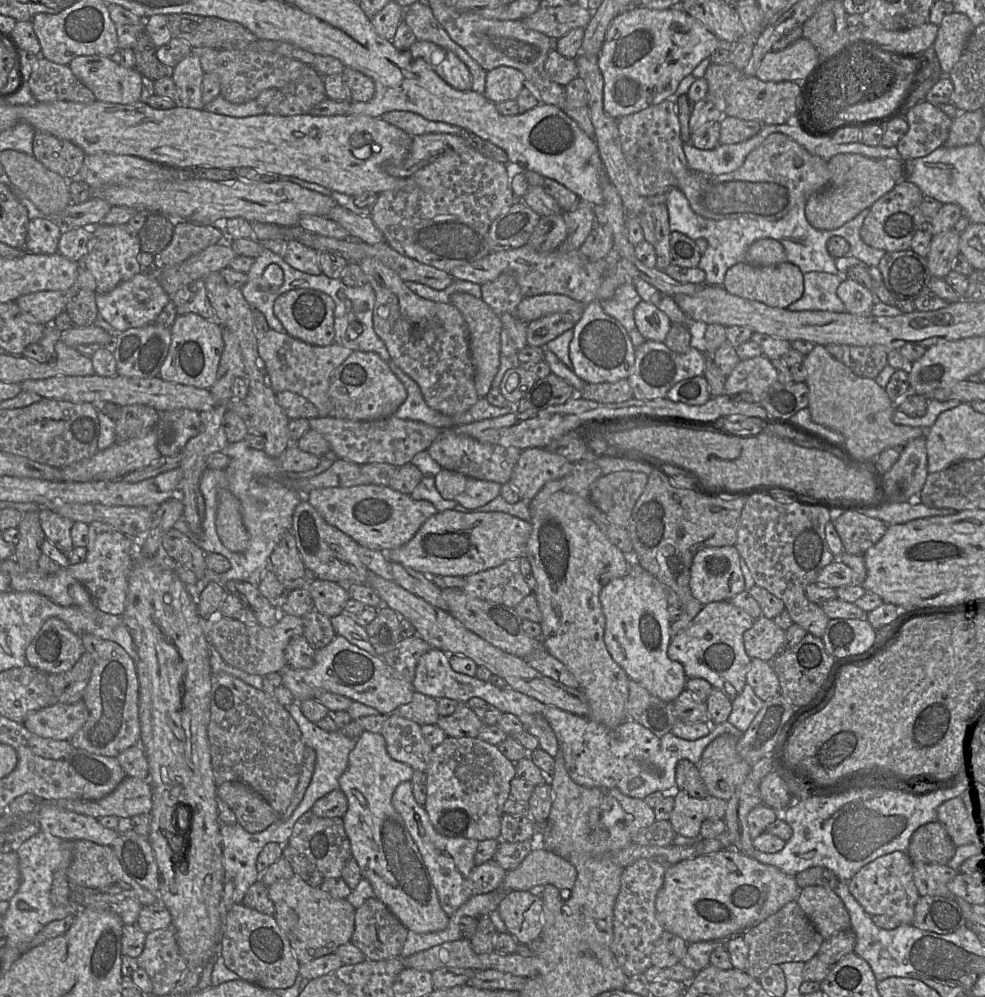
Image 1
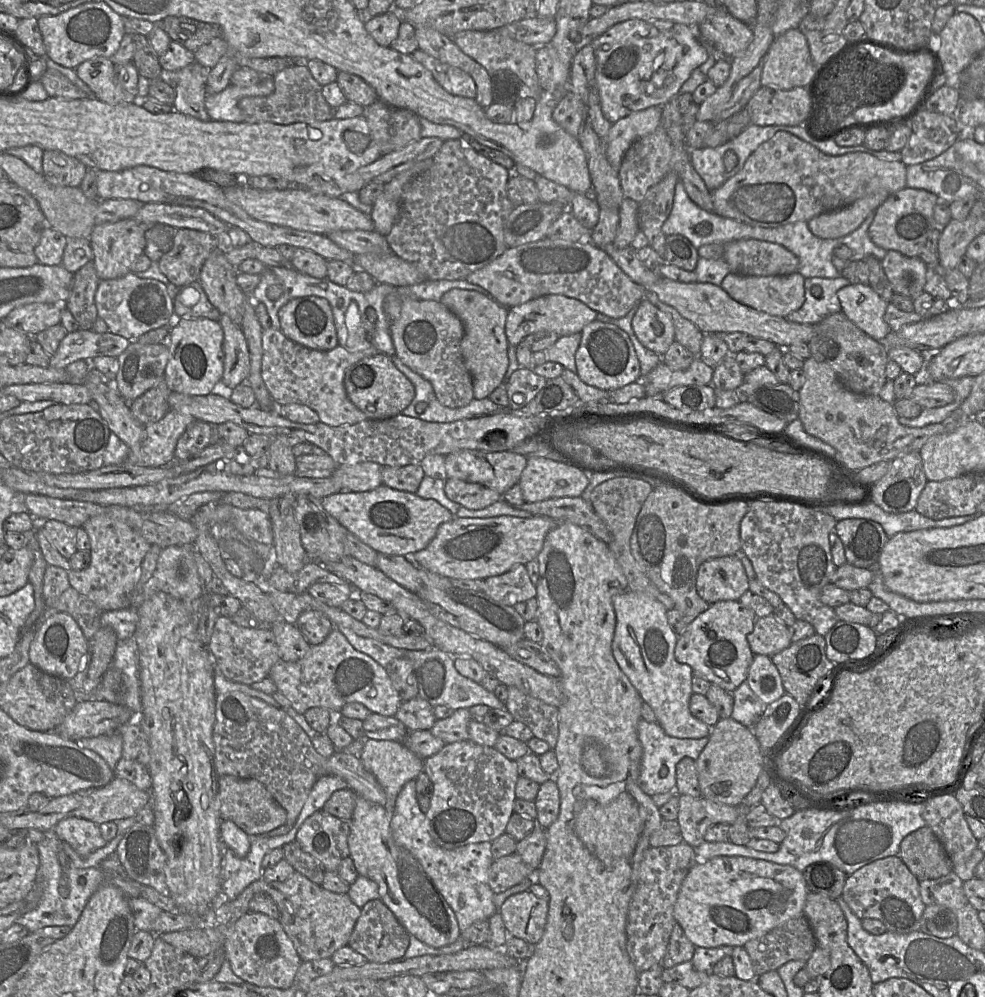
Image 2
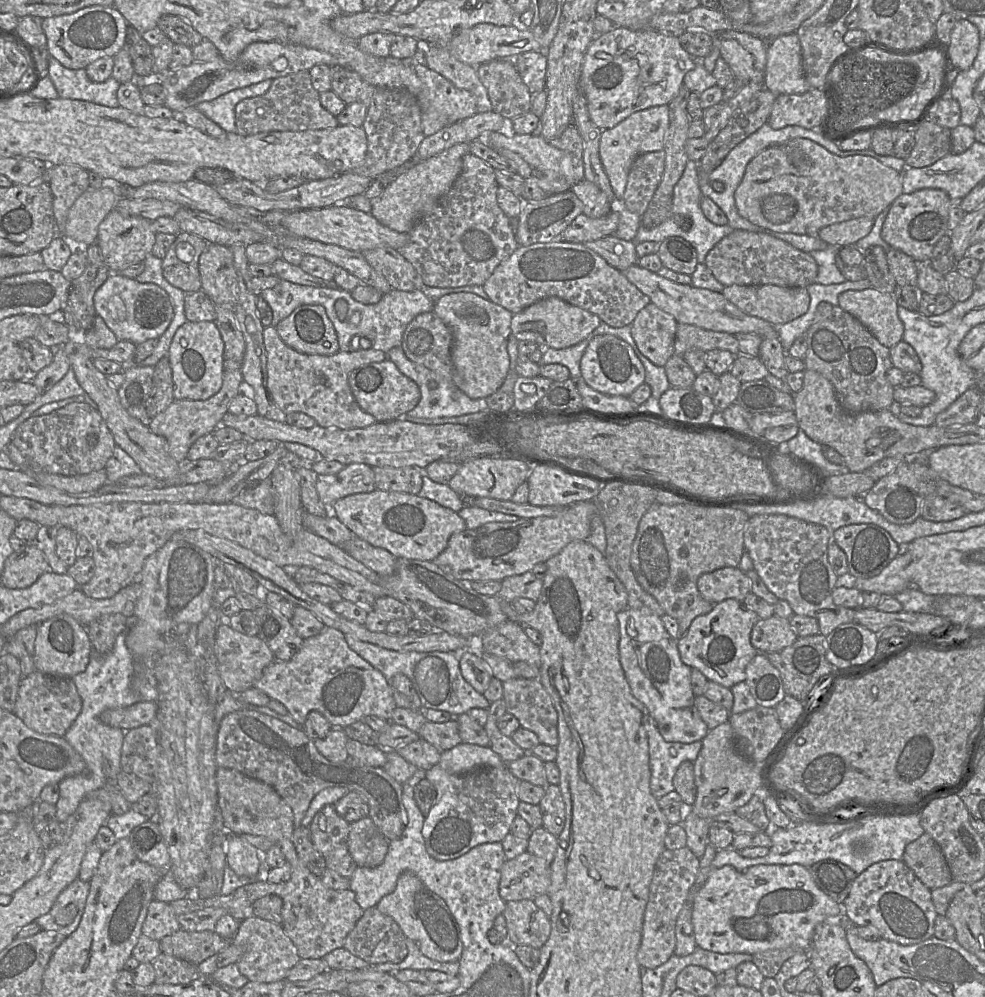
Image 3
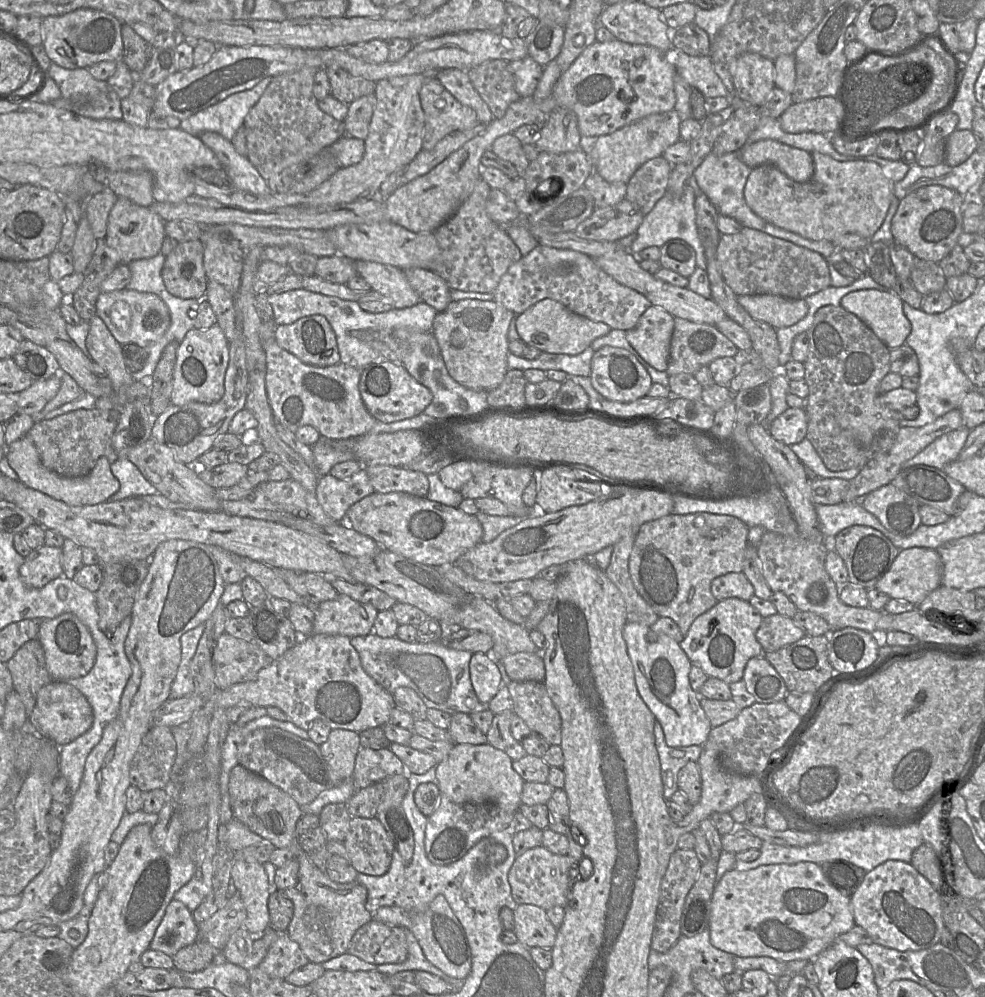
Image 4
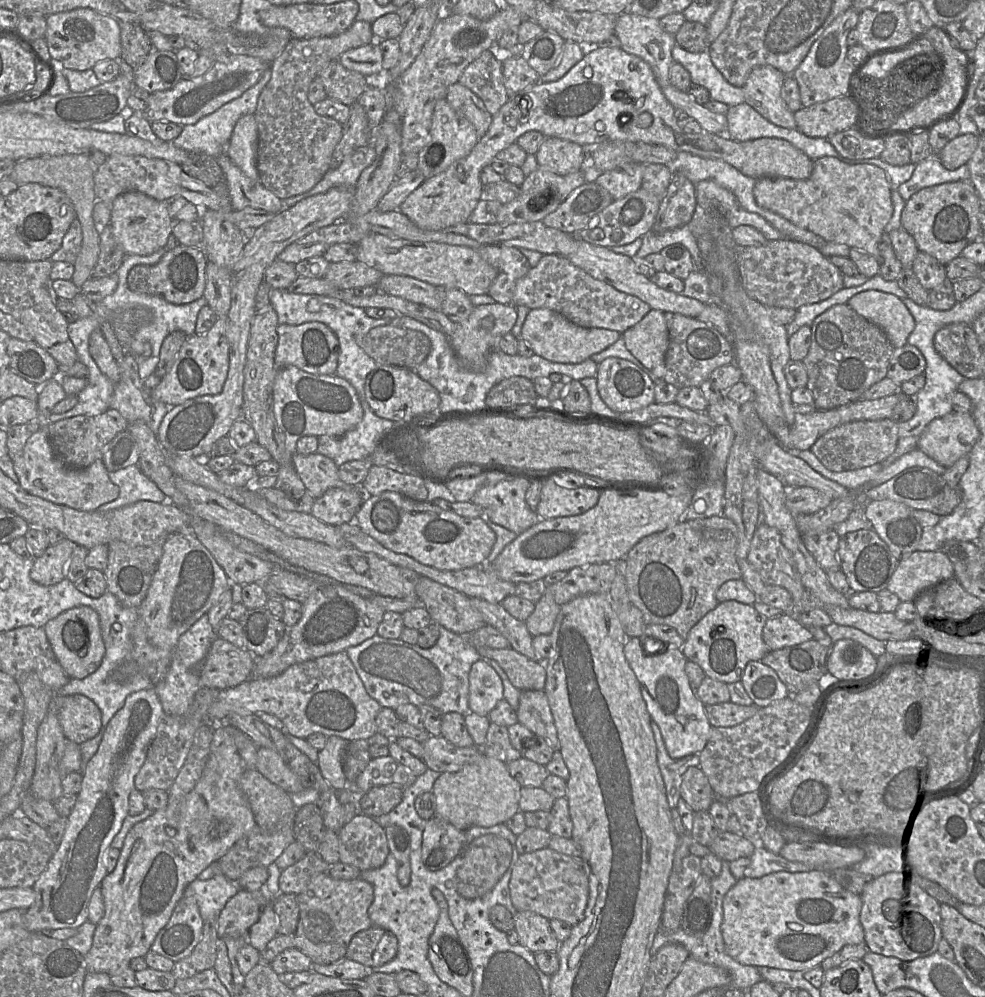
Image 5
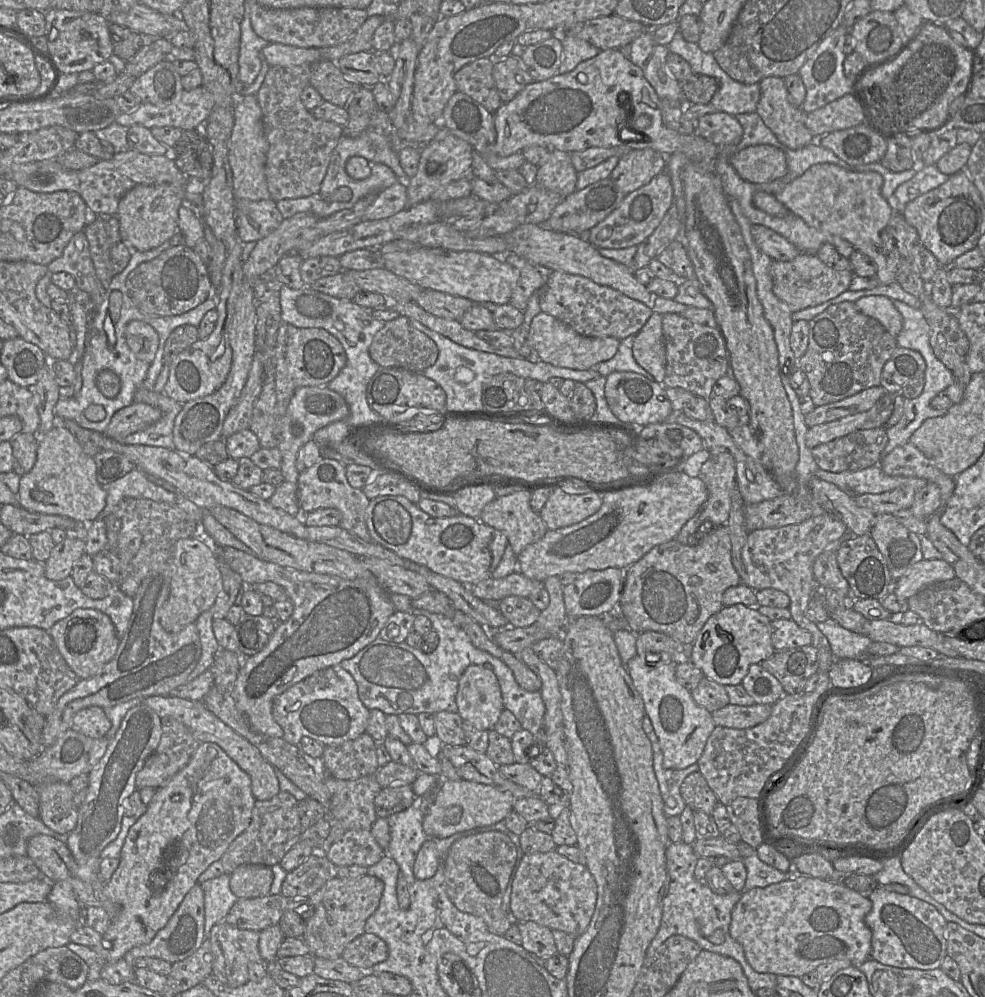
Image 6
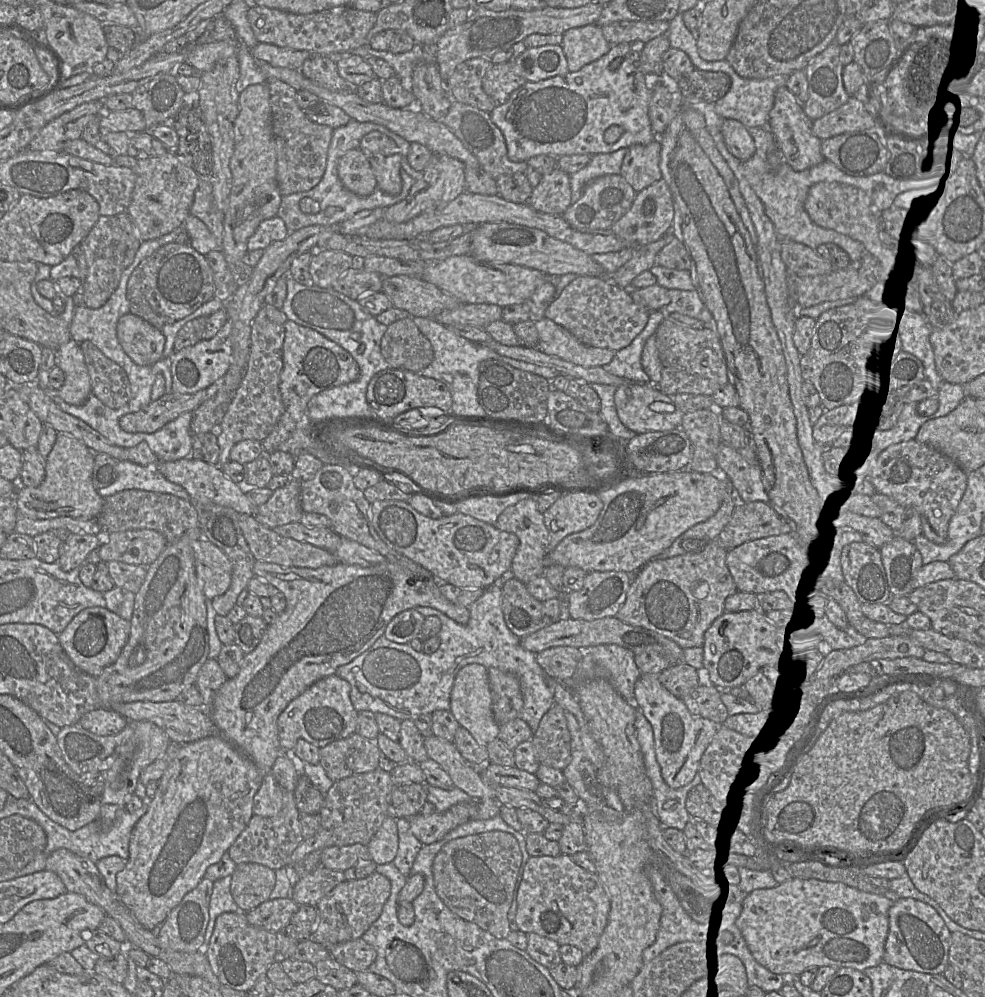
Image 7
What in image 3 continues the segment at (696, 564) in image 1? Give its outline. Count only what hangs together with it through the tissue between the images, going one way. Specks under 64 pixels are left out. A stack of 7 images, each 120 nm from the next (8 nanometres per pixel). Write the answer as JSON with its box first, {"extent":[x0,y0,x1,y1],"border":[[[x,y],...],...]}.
{"extent":[697,567,751,604],"border":[[[723,567],[701,574],[697,588],[701,596],[712,604],[729,598],[743,601],[751,592],[751,580],[739,567]]]}

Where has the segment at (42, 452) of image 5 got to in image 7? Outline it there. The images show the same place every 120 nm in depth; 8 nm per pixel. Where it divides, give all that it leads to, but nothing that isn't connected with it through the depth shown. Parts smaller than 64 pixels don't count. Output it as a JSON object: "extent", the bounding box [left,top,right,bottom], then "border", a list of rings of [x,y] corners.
{"extent":[15,433,104,520],"border":[[[58,433],[55,444],[45,458],[45,479],[37,487],[20,487],[15,493],[18,511],[31,518],[49,519],[69,516],[79,520],[95,520],[104,499],[92,483],[94,453],[71,435]]]}

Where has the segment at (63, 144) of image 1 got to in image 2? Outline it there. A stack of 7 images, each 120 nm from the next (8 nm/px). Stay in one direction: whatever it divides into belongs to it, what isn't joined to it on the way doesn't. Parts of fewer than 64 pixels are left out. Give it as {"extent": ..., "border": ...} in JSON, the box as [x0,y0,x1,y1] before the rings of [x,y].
{"extent":[43,150,88,187],"border":[[[44,150],[43,176],[56,186],[79,187],[88,167],[78,159],[58,150]]]}

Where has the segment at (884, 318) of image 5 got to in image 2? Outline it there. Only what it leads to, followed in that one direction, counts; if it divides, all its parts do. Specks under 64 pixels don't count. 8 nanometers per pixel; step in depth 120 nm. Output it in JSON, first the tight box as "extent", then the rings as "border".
{"extent":[838,284,891,341],"border":[[[850,284],[838,290],[841,312],[871,338],[881,341],[891,331],[884,320],[888,302],[883,300],[871,286]]]}

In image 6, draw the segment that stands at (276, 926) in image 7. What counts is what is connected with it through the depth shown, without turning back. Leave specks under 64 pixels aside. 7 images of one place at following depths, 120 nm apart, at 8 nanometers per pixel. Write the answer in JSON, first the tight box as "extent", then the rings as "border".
{"extent":[224,894,288,931],"border":[[[281,894],[257,898],[240,898],[232,906],[224,921],[239,929],[262,931],[279,924],[288,899]]]}

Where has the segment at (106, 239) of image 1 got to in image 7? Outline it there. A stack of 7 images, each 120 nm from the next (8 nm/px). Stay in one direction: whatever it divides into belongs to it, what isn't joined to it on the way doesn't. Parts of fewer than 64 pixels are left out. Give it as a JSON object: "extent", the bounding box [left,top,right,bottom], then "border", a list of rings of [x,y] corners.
{"extent":[113,151,199,241],"border":[[[167,151],[159,157],[140,159],[127,154],[113,157],[116,166],[124,166],[135,174],[131,203],[127,208],[141,241],[156,239],[180,227],[190,214],[199,176],[191,167],[183,164],[178,155]]]}

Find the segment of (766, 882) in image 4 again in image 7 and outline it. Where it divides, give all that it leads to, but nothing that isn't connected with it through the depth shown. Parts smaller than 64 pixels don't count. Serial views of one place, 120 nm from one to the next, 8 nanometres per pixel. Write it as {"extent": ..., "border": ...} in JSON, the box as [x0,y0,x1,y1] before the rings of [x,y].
{"extent":[745,878,894,981],"border":[[[795,878],[789,887],[772,895],[748,899],[745,912],[745,936],[757,961],[785,981],[800,980],[803,972],[819,967],[851,968],[864,972],[883,962],[889,931],[889,909],[894,900],[884,895],[866,893],[843,883]]]}

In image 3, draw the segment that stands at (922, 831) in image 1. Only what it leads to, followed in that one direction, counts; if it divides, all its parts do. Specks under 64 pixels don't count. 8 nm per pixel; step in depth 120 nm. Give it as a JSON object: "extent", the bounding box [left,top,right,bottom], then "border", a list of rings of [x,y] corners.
{"extent":[902,832,952,890],"border":[[[926,832],[906,845],[902,861],[930,890],[946,886],[952,881],[940,847]]]}

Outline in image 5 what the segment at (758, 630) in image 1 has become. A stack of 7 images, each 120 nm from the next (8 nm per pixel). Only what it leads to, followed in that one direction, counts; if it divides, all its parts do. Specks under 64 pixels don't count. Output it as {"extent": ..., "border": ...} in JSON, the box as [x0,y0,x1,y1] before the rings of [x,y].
{"extent":[762,613,813,651],"border":[[[782,613],[766,620],[762,638],[772,651],[801,644],[813,639],[813,635],[798,621],[796,615]]]}

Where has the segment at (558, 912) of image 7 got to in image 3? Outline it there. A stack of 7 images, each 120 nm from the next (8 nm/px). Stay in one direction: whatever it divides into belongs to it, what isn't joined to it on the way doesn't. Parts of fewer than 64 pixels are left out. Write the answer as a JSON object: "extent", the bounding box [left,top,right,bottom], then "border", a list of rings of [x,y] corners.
{"extent":[499,851,550,902],"border":[[[525,851],[502,865],[499,894],[505,902],[533,901],[538,895],[547,893],[550,883],[550,863]]]}

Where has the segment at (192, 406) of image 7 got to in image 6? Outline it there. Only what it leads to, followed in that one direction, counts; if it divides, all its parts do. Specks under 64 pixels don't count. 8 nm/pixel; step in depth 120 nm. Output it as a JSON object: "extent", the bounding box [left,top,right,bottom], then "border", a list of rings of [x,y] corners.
{"extent":[105,403,161,442],"border":[[[133,403],[118,410],[111,418],[105,434],[121,442],[126,436],[142,431],[161,418],[161,411],[145,403]]]}

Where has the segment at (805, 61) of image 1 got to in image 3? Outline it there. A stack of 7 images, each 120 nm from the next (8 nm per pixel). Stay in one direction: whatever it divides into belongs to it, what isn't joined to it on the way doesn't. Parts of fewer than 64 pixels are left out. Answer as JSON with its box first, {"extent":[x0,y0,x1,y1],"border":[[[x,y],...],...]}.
{"extent":[763,33,811,95],"border":[[[797,33],[784,34],[766,42],[767,63],[763,88],[776,95],[809,91],[811,88],[804,77]]]}

